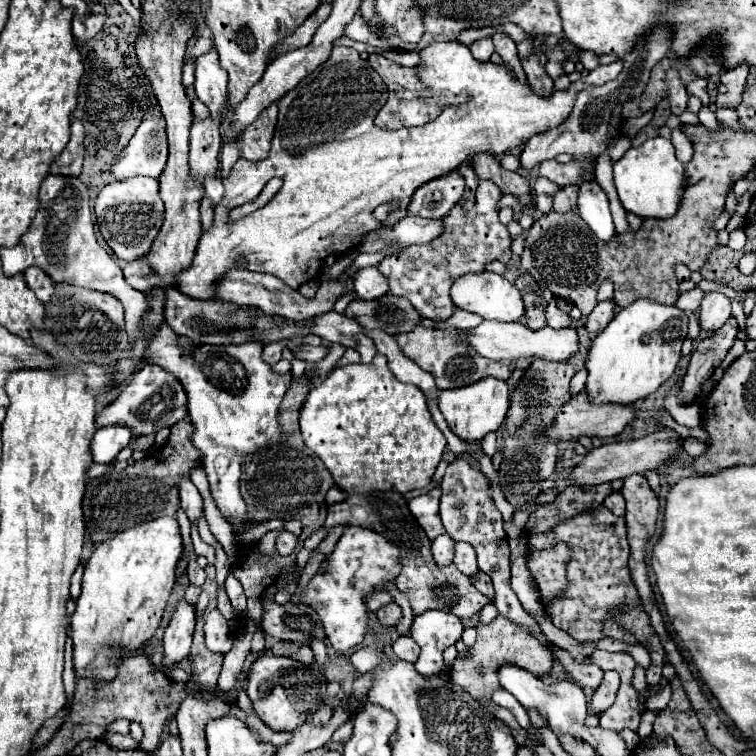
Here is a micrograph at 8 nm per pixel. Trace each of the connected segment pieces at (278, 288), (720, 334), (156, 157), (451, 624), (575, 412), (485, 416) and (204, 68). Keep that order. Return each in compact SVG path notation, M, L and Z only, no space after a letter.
M231 269L221 279L217 279L217 283L213 283L213 291L215 291L213 293L215 301L227 301L227 303L233 303L233 305L239 305L239 307L255 305L257 309L265 311L267 315L277 313L277 315L283 315L285 319L291 319L291 321L297 323L297 321L303 321L307 317L317 317L317 315L331 311L335 299L341 293L353 291L353 285L351 285L351 277L343 277L343 275L337 281L321 278L317 295L313 299L305 299L299 291L287 287L281 279L277 279L273 275L251 273L251 271L245 271L245 269Z
M729 317L725 325L717 331L713 331L709 337L701 339L697 349L691 353L691 361L687 367L687 373L683 377L683 391L685 391L685 401L689 403L695 393L699 391L701 383L709 379L715 371L715 367L725 359L727 351L735 343L737 337L737 319Z
M143 121L129 145L113 161L111 173L115 179L129 179L135 175L159 177L167 163L165 123Z
M431 609L413 619L411 633L421 647L421 655L415 663L417 671L441 673L445 667L441 653L445 647L455 645L463 633L463 625L455 615Z
M583 391L575 397L571 397L569 403L565 403L565 407L561 407L561 411L555 415L555 425L547 431L547 435L555 441L563 441L563 439L577 439L581 435L587 437L615 437L623 431L625 425L629 425L633 419L637 417L637 407L635 405L619 405L619 403L603 403L597 405L589 399L589 395Z
M485 377L477 383L445 389L439 395L439 411L443 413L445 421L449 423L451 431L467 441L467 439L483 439L489 431L497 431L505 421L505 411L509 409L509 389L507 383L495 377Z
M215 47L195 59L195 93L197 99L203 101L209 111L213 111L213 115L221 111L221 103L227 99L227 75L219 67Z

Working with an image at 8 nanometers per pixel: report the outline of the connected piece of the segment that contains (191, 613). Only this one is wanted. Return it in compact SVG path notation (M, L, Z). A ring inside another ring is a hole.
M179 599L163 637L163 647L165 647L163 663L167 667L177 665L181 659L189 655L193 631L195 631L195 609L189 601Z

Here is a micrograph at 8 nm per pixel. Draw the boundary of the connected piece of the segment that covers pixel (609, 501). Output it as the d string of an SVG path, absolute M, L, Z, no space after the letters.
M613 491L611 495L607 495L605 501L603 501L603 505L605 505L613 515L625 515L625 501L623 501L623 497L621 497L619 491Z

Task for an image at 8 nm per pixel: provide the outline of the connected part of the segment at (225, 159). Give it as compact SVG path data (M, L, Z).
M233 139L233 141L227 141L221 149L221 177L225 177L233 163L239 159L239 153L241 153L241 141L239 139Z

